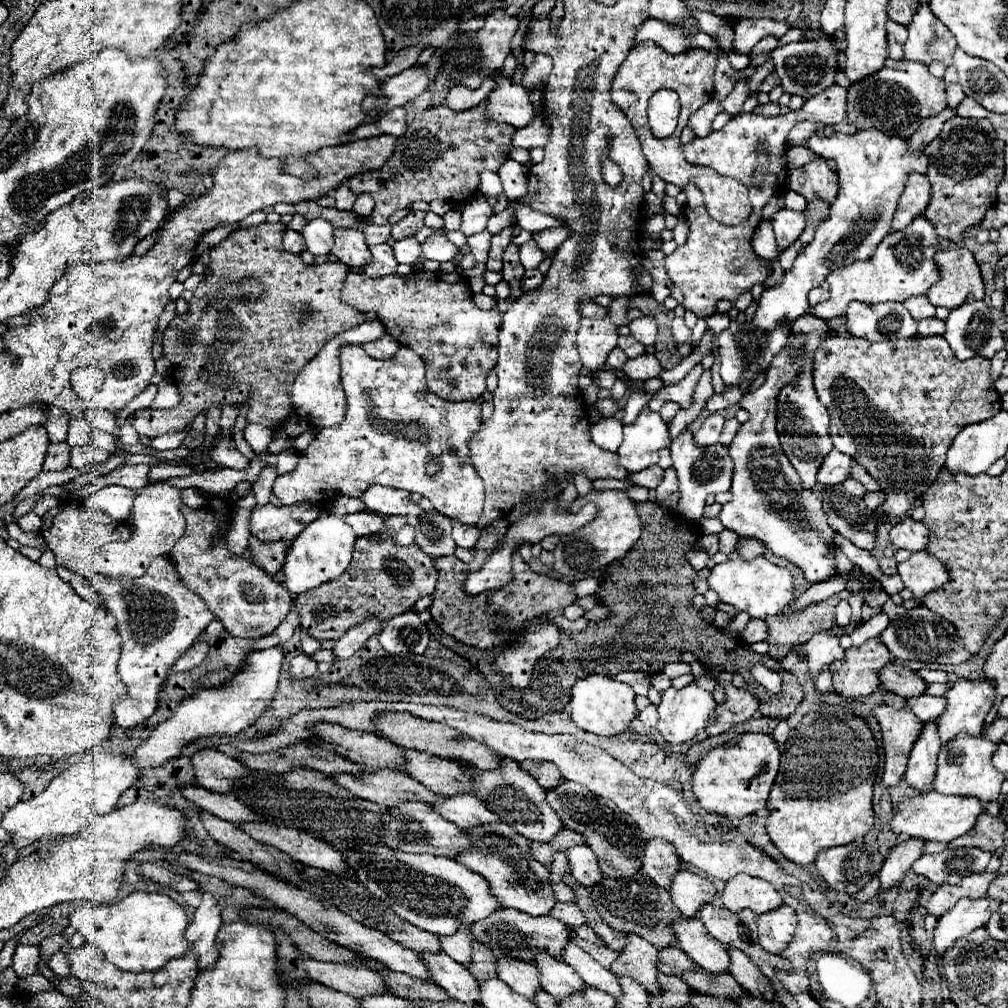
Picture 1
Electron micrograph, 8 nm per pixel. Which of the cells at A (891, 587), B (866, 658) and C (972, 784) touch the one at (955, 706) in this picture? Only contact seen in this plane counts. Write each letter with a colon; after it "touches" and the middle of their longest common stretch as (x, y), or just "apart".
A: apart
B: apart
C: touches (959, 735)

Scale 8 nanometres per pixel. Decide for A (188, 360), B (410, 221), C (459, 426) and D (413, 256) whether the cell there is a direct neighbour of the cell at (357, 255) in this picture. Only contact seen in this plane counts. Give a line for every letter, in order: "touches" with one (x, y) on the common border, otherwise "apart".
A: touches (344, 264)
B: apart
C: apart
D: apart

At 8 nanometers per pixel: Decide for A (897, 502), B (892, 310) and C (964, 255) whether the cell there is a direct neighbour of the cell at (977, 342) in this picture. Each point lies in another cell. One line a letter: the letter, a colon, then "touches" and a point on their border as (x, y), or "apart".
A: touches (959, 358)
B: apart
C: touches (966, 300)

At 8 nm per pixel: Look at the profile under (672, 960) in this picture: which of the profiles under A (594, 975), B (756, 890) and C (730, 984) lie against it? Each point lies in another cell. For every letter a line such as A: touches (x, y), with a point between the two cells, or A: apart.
A: apart
B: apart
C: touches (687, 969)

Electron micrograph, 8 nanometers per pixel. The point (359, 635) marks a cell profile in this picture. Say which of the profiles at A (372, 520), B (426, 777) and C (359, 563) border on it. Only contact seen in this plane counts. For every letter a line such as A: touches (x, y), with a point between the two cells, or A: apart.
A: apart
B: apart
C: touches (361, 622)

